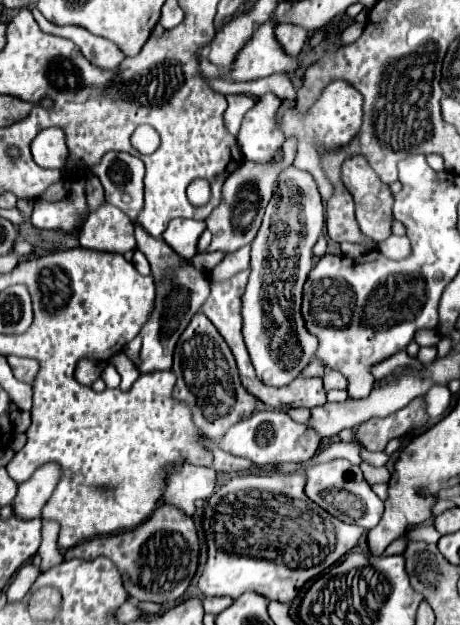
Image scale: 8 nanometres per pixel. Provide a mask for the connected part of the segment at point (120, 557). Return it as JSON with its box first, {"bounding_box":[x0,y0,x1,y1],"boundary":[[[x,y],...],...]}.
{"bounding_box":[64,503,198,605],"boundary":[[[164,503],[152,513],[152,517],[146,523],[138,525],[136,529],[86,541],[84,545],[68,549],[64,557],[66,559],[84,557],[90,561],[90,559],[96,559],[98,555],[108,557],[118,567],[118,571],[122,573],[122,583],[132,599],[172,605],[176,599],[182,597],[182,593],[188,589],[196,573],[198,535],[196,535],[192,517],[188,517],[178,507]]]}

